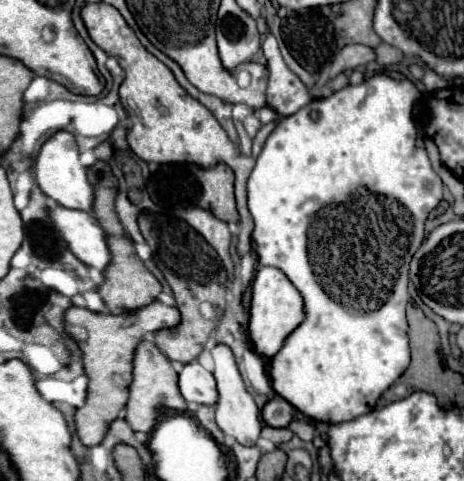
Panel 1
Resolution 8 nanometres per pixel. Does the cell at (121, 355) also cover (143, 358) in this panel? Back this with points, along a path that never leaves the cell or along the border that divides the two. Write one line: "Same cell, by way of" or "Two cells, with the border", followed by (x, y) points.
Two cells, with the border (123, 411), (127, 401), (127, 388), (131, 383), (134, 351), (138, 343), (146, 337)

